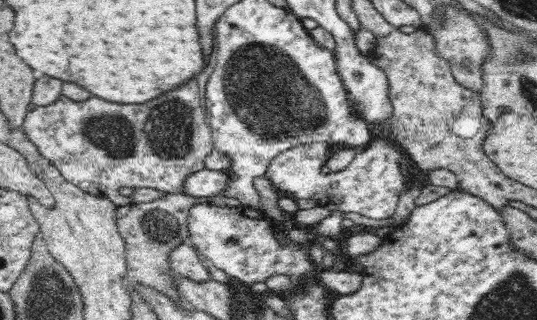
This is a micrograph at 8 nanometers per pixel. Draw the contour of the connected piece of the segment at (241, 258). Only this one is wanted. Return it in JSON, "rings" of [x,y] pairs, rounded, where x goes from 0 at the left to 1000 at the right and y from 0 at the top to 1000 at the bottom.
{"rings":[[[367,638],[345,681],[345,731],[350,756],[423,859],[436,863],[464,894],[466,881],[486,881],[510,856],[531,856],[547,875],[587,863],[615,906],[650,919],[661,913],[672,888],[672,856],[646,838],[629,850],[603,847],[572,797],[572,775],[538,763],[520,772],[505,713],[512,691],[493,675],[488,659],[467,647],[408,647],[393,638]]]}

